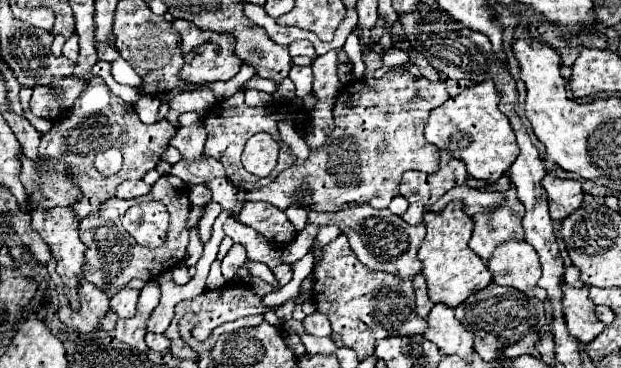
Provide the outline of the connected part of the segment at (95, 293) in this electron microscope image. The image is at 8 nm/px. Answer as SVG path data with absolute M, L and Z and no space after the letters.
M80 278L78 302L80 302L80 308L72 310L66 304L66 296L64 296L62 302L60 302L58 314L60 314L62 324L66 324L68 328L74 328L82 334L88 334L90 330L100 326L100 320L104 318L106 310L110 308L110 300L100 288L92 286L86 278Z

